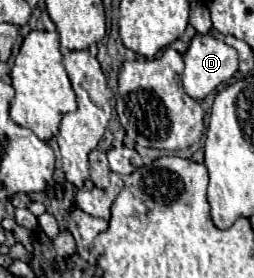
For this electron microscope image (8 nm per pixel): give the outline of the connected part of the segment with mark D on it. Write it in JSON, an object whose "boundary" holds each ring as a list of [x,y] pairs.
{"boundary":[[[196,35],[190,41],[188,51],[184,57],[184,73],[182,73],[182,85],[184,91],[194,99],[204,99],[208,93],[212,93],[218,85],[226,83],[236,71],[238,71],[238,53],[234,47],[226,45],[222,39],[216,39],[214,35]]]}

